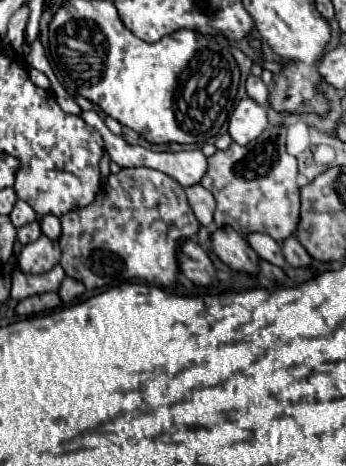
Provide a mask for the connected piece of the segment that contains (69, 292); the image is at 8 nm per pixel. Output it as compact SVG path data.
M65 277L61 287L59 287L59 297L63 299L63 303L71 303L77 297L81 297L85 293L85 285L81 281L75 281L73 277Z

